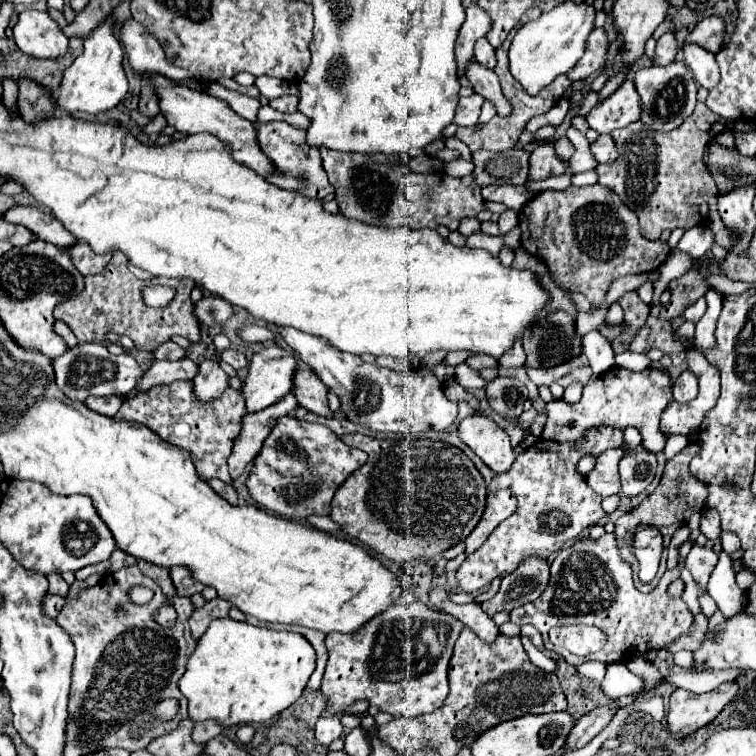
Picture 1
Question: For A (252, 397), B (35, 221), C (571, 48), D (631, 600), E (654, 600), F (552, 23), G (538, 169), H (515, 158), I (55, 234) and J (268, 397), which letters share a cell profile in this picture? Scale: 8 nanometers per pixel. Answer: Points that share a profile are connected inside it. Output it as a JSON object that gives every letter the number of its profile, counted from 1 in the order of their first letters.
{"A":1,"B":2,"C":3,"D":4,"E":4,"F":3,"G":5,"H":6,"I":2,"J":1}

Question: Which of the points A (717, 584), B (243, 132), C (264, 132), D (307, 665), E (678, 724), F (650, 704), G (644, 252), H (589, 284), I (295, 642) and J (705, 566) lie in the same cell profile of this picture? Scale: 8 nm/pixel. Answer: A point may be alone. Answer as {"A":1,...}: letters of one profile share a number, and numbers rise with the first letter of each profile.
{"A":1,"B":2,"C":3,"D":4,"E":5,"F":6,"G":7,"H":7,"I":4,"J":8}

